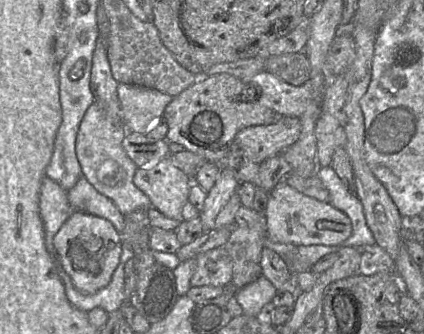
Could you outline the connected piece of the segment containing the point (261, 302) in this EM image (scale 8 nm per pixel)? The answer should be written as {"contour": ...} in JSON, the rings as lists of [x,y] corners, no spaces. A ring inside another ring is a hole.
{"contour":[[[261,274],[239,289],[235,297],[243,309],[243,315],[257,317],[263,306],[273,301],[276,292],[275,286]]]}

